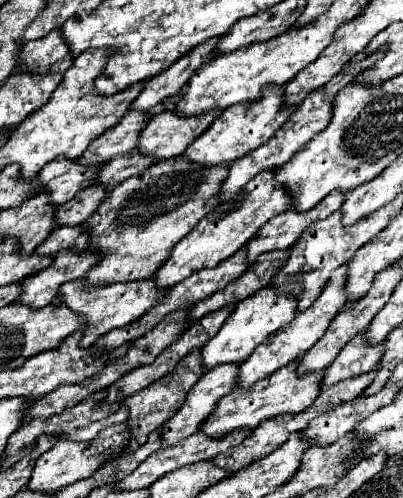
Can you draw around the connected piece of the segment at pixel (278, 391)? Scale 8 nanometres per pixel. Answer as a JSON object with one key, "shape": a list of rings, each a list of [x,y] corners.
{"shape":[[[293,361],[291,365],[277,369],[271,377],[265,377],[263,381],[251,385],[251,389],[233,389],[227,397],[219,401],[217,409],[203,423],[201,431],[207,433],[209,437],[225,437],[235,429],[245,429],[245,427],[255,429],[259,421],[267,421],[279,413],[301,413],[303,409],[307,409],[307,405],[313,405],[313,401],[319,395],[319,377],[323,375],[323,371],[299,375],[297,365],[299,363]]]}

